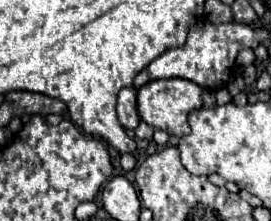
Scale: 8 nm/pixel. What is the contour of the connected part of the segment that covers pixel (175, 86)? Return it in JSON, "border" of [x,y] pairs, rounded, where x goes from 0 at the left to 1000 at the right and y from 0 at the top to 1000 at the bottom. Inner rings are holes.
{"border":[[[661,348],[550,367],[542,385],[506,403],[513,529],[535,557],[550,557],[557,575],[572,575],[572,584],[616,593],[624,611],[646,611],[646,620],[675,620],[675,611],[690,611],[705,593],[697,557],[690,557],[697,502],[742,484],[742,412],[749,403],[727,376],[690,367],[690,357],[661,357]]]}

